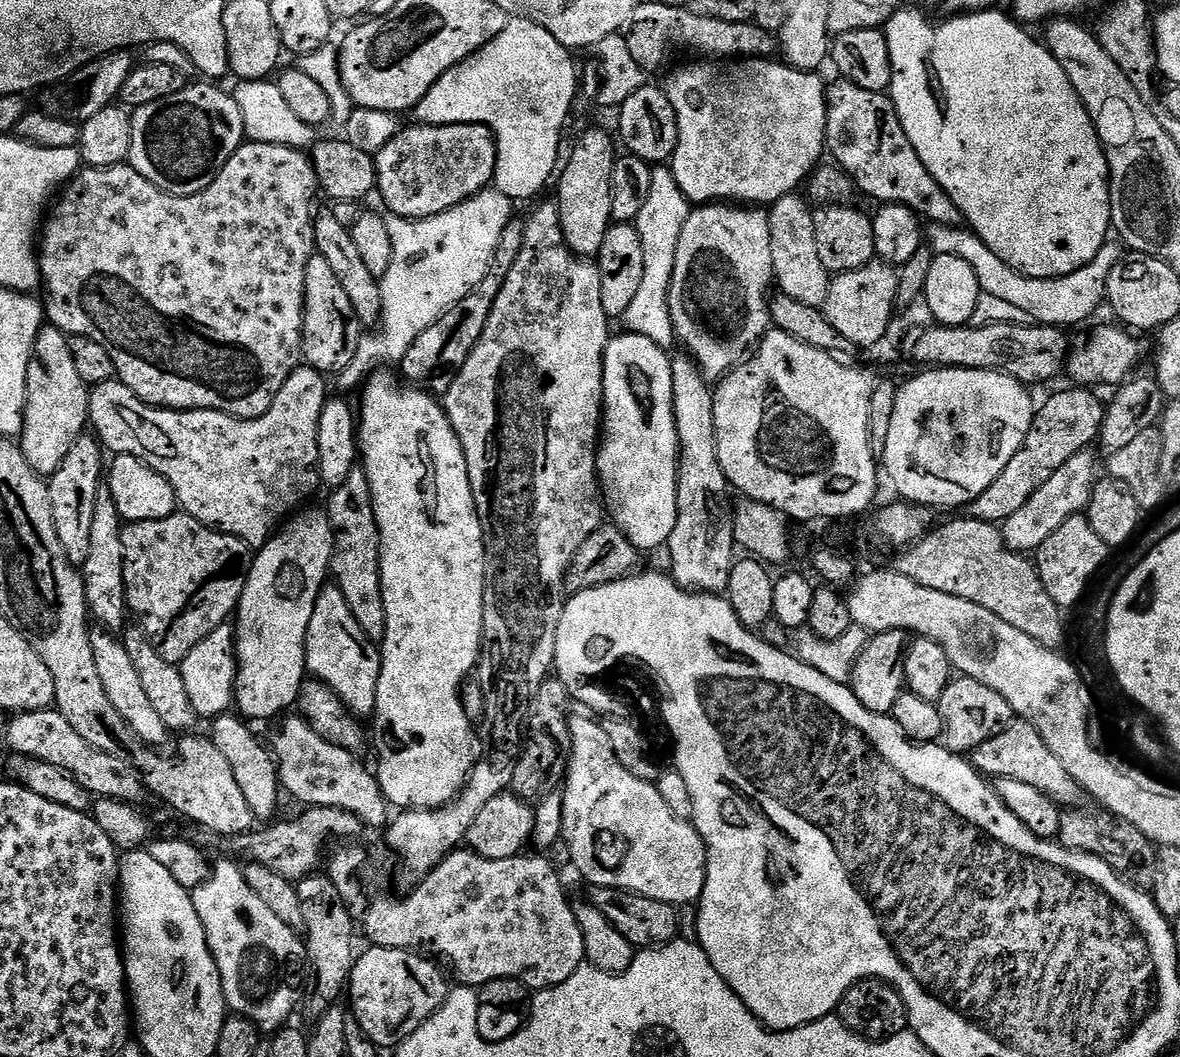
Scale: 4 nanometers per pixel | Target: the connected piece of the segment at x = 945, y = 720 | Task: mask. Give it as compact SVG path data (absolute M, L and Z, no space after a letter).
M969 676L949 680L938 702L942 714L942 734L939 743L946 750L957 754L971 754L990 738L1002 734L1017 719L1016 711L1006 702L999 687L983 684Z

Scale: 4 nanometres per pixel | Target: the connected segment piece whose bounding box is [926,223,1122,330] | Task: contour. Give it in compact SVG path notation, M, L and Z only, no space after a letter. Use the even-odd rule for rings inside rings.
M929 223L926 228L927 247L938 256L954 254L954 258L962 258L974 269L981 293L1010 302L1028 314L1030 320L1037 325L1050 324L1053 328L1065 330L1072 330L1075 324L1090 319L1099 310L1100 304L1102 308L1105 303L1110 270L1114 270L1114 266L1118 266L1122 258L1121 245L1112 243L1106 242L1095 258L1074 274L1058 278L1030 278L1006 266L1006 262L1002 262L1002 258L998 258L998 254L994 254L994 250L990 250L990 246L986 246L986 242L982 242L982 238L978 238L967 227Z

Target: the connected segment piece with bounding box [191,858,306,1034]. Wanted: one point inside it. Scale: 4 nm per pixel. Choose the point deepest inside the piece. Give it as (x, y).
(261, 962)

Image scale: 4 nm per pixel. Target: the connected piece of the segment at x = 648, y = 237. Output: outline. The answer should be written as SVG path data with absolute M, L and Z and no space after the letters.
M653 167L650 198L646 198L642 214L638 214L638 218L634 221L642 238L642 254L646 257L646 270L642 274L642 286L622 317L622 324L628 327L625 329L631 335L650 338L650 342L665 350L671 349L671 344L677 341L668 310L668 295L674 274L674 258L678 254L678 238L682 234L682 226L686 226L689 211L688 200L682 194L671 167Z

